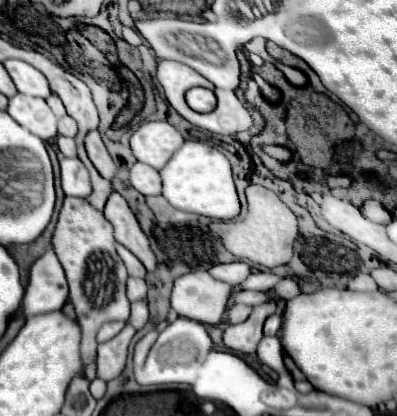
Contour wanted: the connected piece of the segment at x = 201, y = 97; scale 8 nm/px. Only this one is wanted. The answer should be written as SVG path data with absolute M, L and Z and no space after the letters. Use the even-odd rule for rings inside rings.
M193 87L185 93L187 105L197 113L209 113L215 109L215 95L211 89L205 87Z

